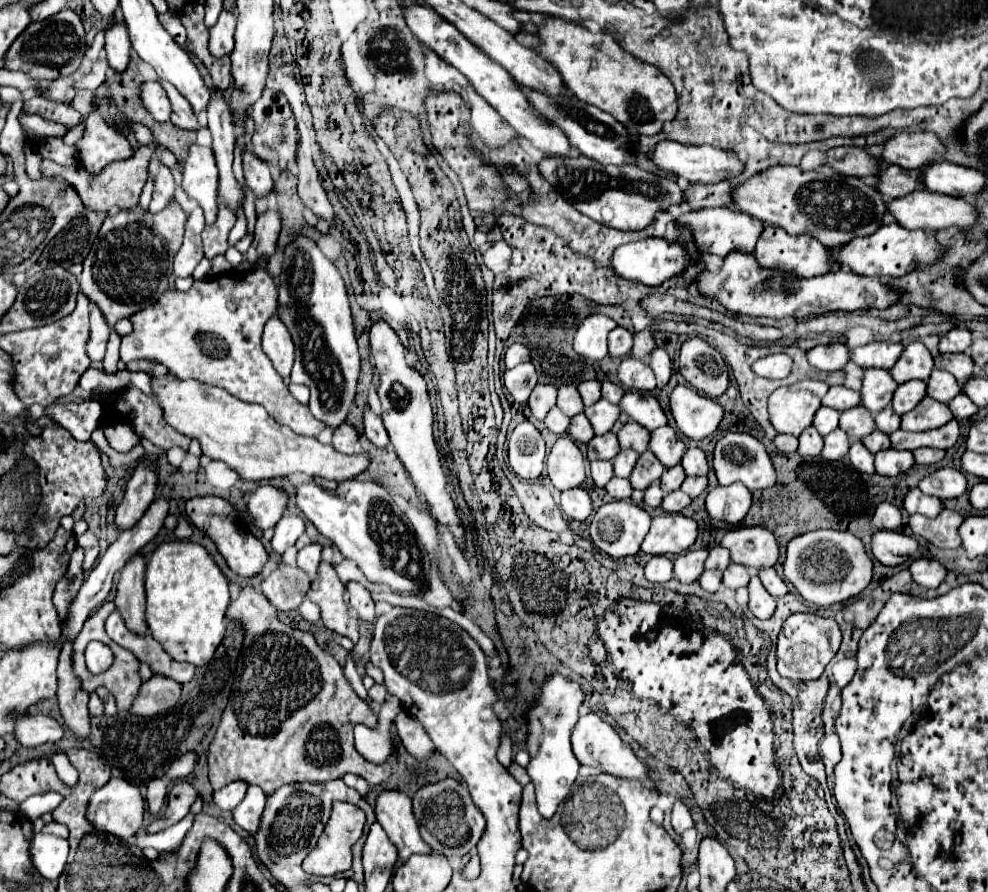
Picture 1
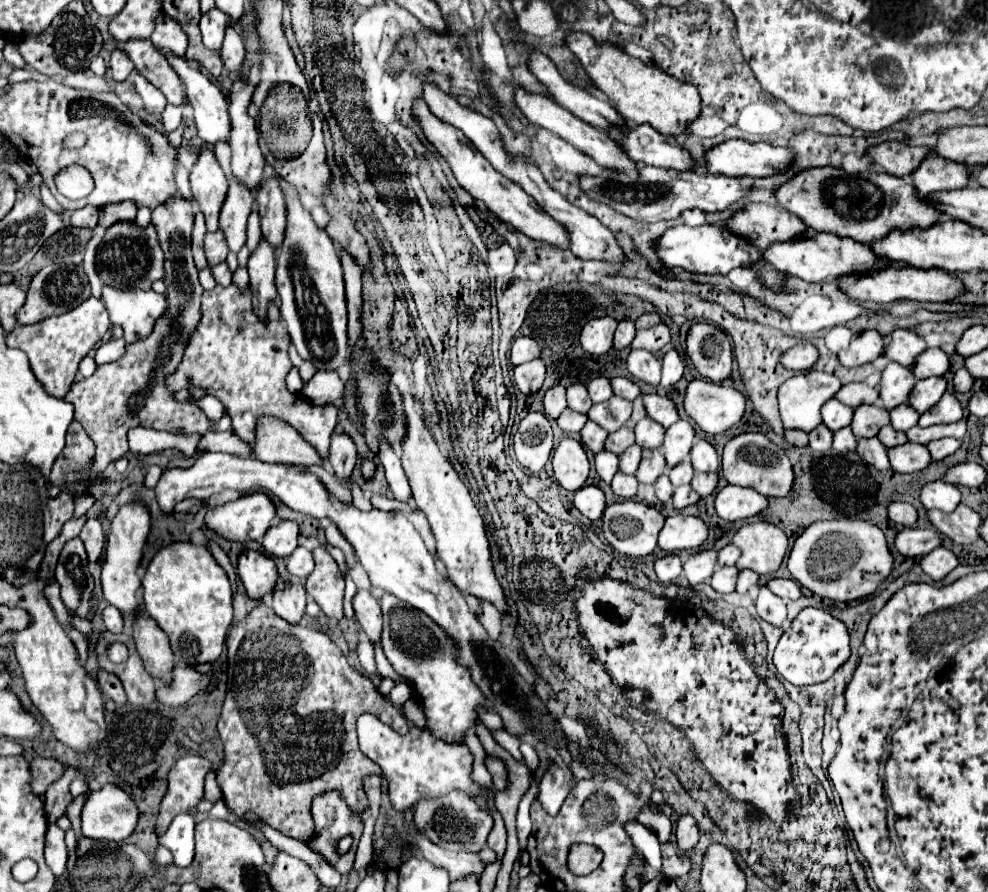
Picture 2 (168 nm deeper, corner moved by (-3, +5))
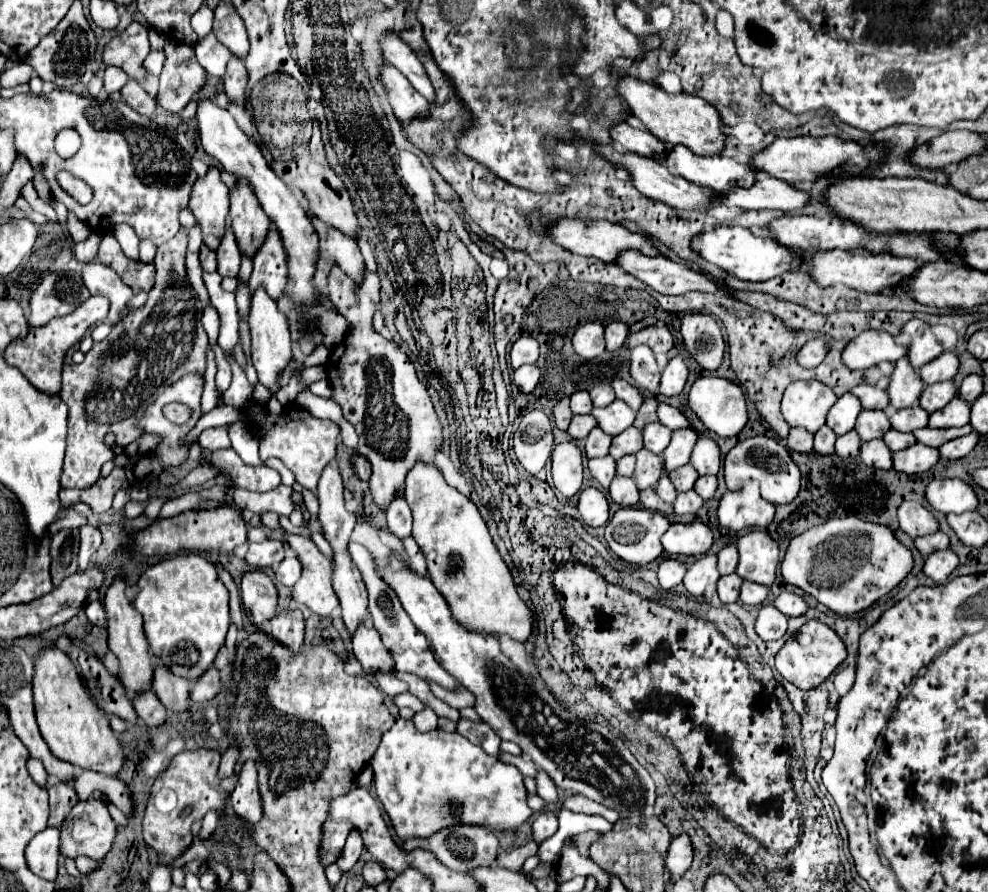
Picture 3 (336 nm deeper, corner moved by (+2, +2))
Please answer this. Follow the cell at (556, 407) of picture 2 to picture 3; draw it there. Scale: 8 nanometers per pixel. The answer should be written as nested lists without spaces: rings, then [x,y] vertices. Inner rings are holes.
[[[569,397],[561,399],[561,401],[555,405],[553,415],[555,415],[555,423],[557,423],[557,427],[559,427],[561,431],[567,431],[569,423],[571,423],[571,417],[573,417],[571,407],[569,407]]]

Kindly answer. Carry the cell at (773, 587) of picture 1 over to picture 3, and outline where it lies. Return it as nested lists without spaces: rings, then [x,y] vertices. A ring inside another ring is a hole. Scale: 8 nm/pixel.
[[[783,591],[777,599],[775,599],[775,603],[773,603],[785,617],[801,617],[801,615],[805,615],[807,613],[807,603],[799,597],[799,595],[795,595],[795,593],[791,593],[791,591]]]

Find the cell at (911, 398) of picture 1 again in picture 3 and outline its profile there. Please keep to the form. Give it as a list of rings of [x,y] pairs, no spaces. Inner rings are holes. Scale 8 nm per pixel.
[[[943,381],[943,383],[933,383],[933,385],[927,385],[921,399],[919,399],[919,405],[925,409],[925,411],[937,411],[941,407],[945,407],[953,397],[957,395],[957,389],[953,385],[953,381]]]

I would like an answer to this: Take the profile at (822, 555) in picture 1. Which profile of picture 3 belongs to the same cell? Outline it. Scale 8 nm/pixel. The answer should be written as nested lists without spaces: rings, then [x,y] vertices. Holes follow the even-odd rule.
[[[857,517],[829,519],[827,523],[793,537],[781,563],[783,579],[789,585],[813,595],[837,615],[869,609],[875,601],[895,589],[911,569],[911,549],[907,549],[887,525],[865,523]]]

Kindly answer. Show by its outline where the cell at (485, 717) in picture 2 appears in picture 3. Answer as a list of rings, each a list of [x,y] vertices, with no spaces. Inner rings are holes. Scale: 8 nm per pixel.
[[[429,683],[431,691],[435,697],[439,697],[441,701],[449,703],[451,707],[455,709],[461,709],[461,707],[471,707],[473,705],[473,695],[469,695],[467,691],[461,691],[459,683],[455,685],[455,689],[447,689],[447,687],[441,687],[439,683]]]

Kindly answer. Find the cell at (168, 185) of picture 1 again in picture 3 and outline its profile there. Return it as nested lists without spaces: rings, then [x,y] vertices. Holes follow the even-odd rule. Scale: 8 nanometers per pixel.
[[[181,229],[157,249],[157,277],[145,305],[131,309],[125,319],[113,325],[113,331],[103,341],[95,341],[91,351],[85,353],[83,363],[63,365],[59,397],[69,407],[67,453],[61,475],[63,487],[87,489],[97,483],[103,463],[113,459],[113,451],[103,445],[103,437],[113,431],[121,447],[133,443],[141,435],[135,421],[165,387],[187,373],[205,373],[209,339],[201,323],[203,305],[187,283],[185,249],[187,229]]]

